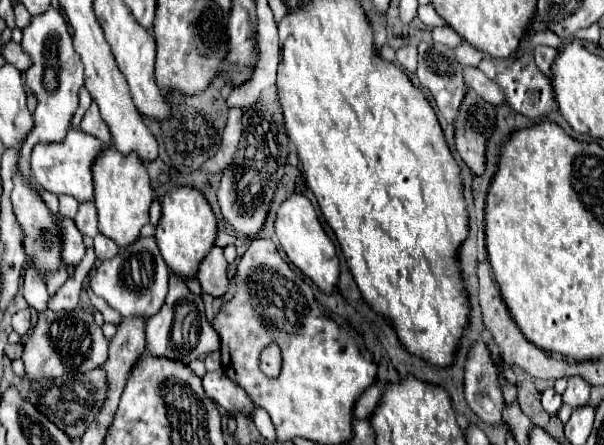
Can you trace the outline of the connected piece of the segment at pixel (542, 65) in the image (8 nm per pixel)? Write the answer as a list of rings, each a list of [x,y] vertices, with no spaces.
[[[538,46],[538,48],[534,50],[536,66],[540,68],[540,72],[542,72],[542,74],[550,76],[550,66],[552,66],[552,62],[554,62],[556,54],[558,54],[558,50],[554,50],[554,48],[550,48],[550,46]]]

